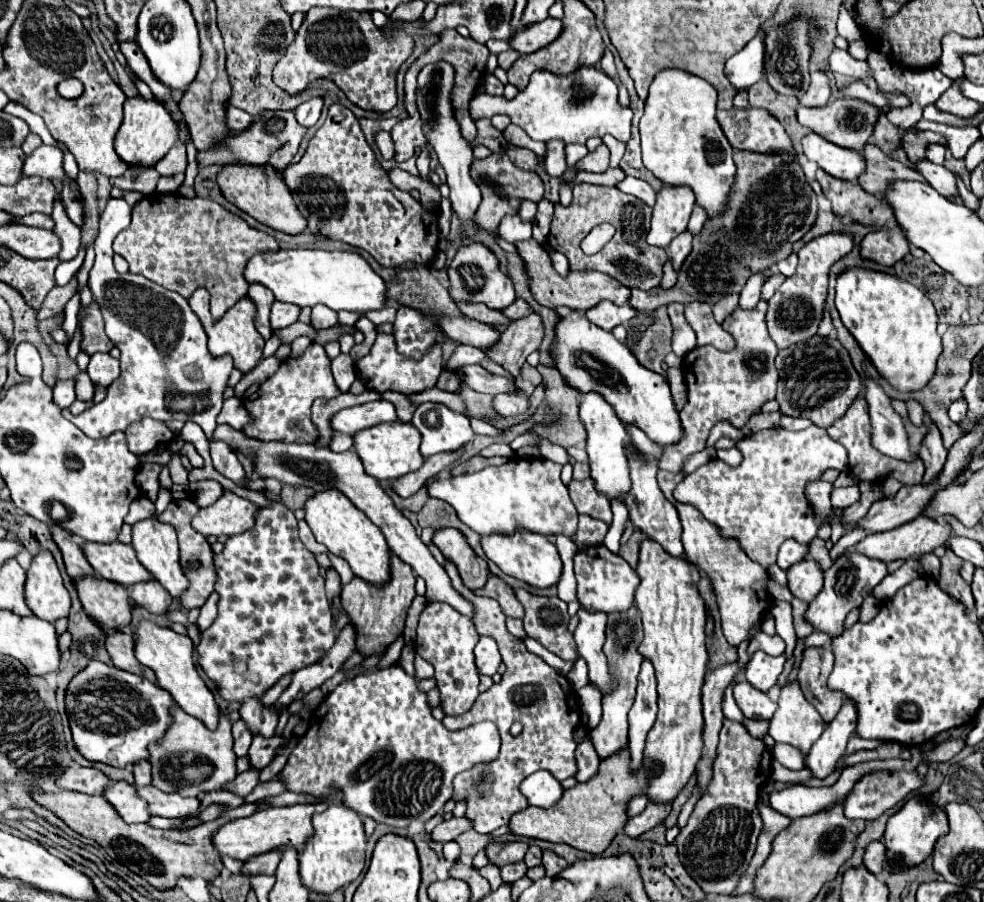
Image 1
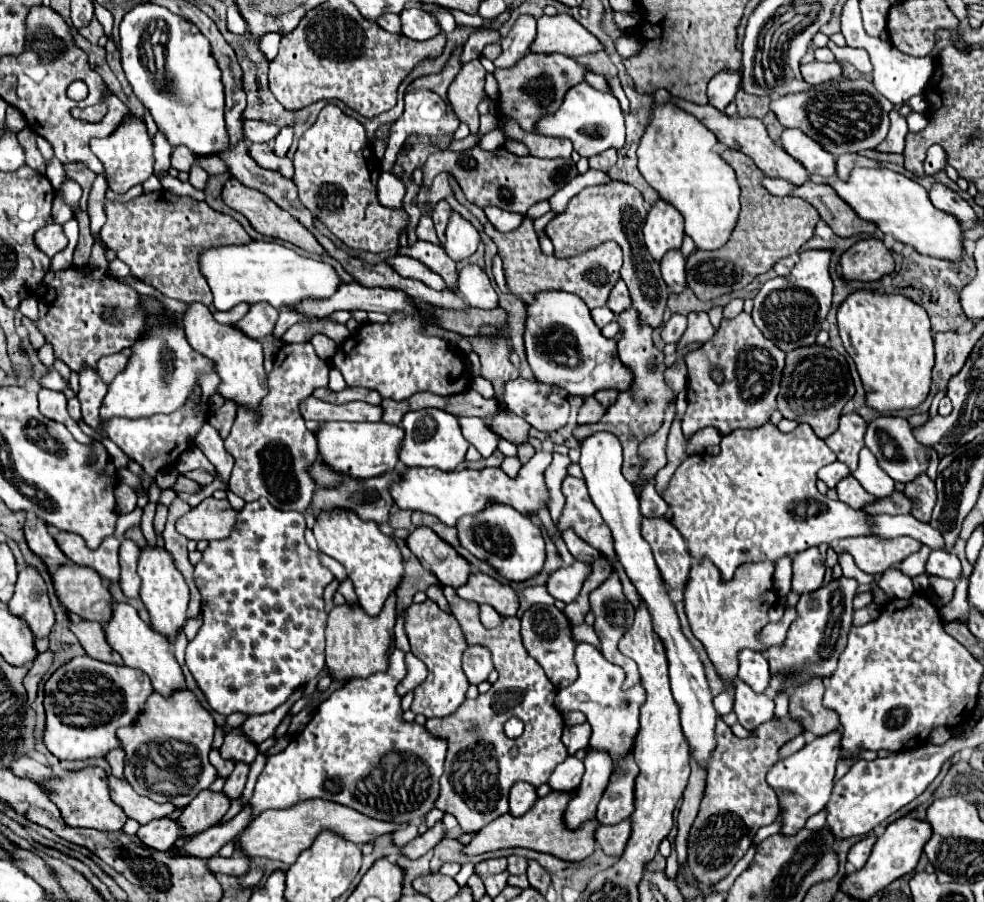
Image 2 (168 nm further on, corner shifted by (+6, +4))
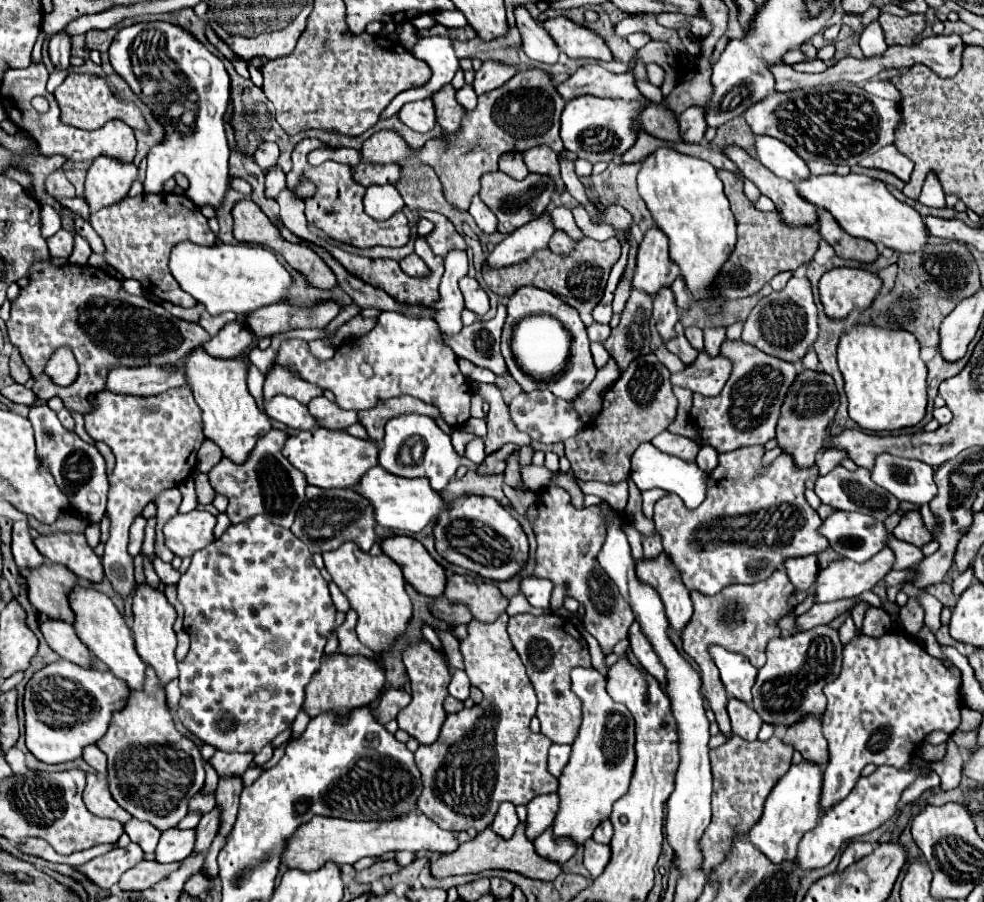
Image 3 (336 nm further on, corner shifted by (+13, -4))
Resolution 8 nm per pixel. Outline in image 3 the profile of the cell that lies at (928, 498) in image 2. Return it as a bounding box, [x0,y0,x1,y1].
[893,509,933,547]

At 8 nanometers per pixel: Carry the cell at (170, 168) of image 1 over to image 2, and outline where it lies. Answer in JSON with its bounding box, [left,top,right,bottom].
[172,147,196,173]

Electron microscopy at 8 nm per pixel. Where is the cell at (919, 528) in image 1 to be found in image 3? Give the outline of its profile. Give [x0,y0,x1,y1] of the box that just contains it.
[815,547,895,601]

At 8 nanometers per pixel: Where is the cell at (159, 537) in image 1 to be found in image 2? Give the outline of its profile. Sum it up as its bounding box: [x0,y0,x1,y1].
[138,547,188,641]

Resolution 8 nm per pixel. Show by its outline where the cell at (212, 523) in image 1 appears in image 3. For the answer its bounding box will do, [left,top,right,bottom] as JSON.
[163,509,215,557]

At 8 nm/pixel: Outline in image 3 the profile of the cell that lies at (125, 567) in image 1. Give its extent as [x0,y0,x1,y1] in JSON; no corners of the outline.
[35,533,105,583]

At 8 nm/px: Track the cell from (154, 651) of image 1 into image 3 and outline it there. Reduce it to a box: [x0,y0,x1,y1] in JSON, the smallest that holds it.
[71,587,147,689]

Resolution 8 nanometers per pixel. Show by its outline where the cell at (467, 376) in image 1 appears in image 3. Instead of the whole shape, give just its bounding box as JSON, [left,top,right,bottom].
[509,391,583,443]

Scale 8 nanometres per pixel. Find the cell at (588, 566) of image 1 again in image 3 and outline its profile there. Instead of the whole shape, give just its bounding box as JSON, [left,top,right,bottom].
[521,577,553,609]

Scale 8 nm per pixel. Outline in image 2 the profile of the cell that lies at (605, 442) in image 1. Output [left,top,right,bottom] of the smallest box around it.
[578,431,718,771]

